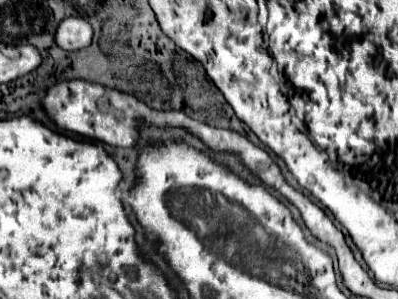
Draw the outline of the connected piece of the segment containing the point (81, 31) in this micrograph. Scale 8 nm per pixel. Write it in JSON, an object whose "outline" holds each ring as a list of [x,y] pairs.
{"outline":[[[68,17],[56,27],[56,45],[64,51],[78,51],[92,41],[92,27],[80,17]]]}

